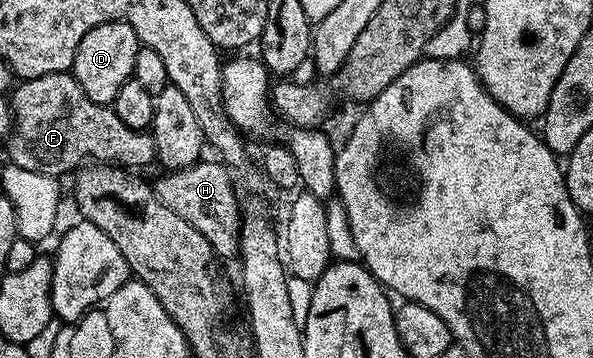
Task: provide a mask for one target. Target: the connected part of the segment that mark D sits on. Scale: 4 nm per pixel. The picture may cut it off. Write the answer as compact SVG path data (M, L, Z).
M102 23L86 31L82 43L78 43L78 51L74 55L70 72L82 87L82 91L86 91L90 99L94 99L94 103L111 106L118 91L122 91L122 83L131 78L134 71L134 55L138 55L141 47L138 35L134 35L134 27L130 27L130 23Z

